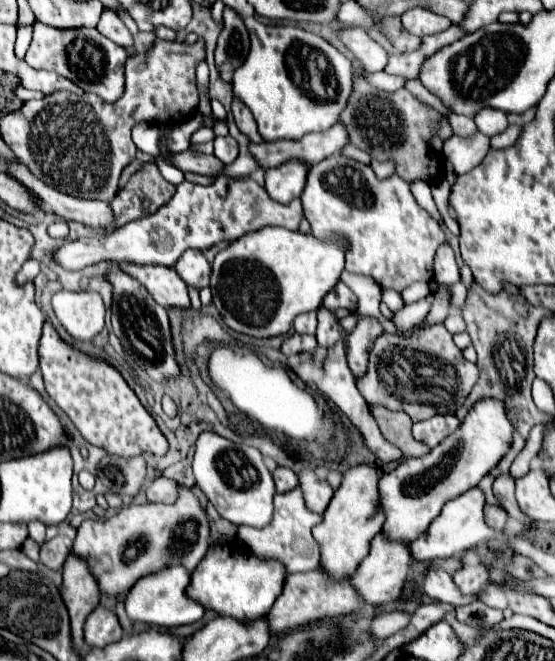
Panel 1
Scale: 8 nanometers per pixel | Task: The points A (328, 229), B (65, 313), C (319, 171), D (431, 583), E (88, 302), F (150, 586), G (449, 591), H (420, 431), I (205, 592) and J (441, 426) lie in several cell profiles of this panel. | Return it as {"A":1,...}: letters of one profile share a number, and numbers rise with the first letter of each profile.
{"A":1,"B":2,"C":1,"D":3,"E":2,"F":4,"G":3,"H":5,"I":6,"J":5}

